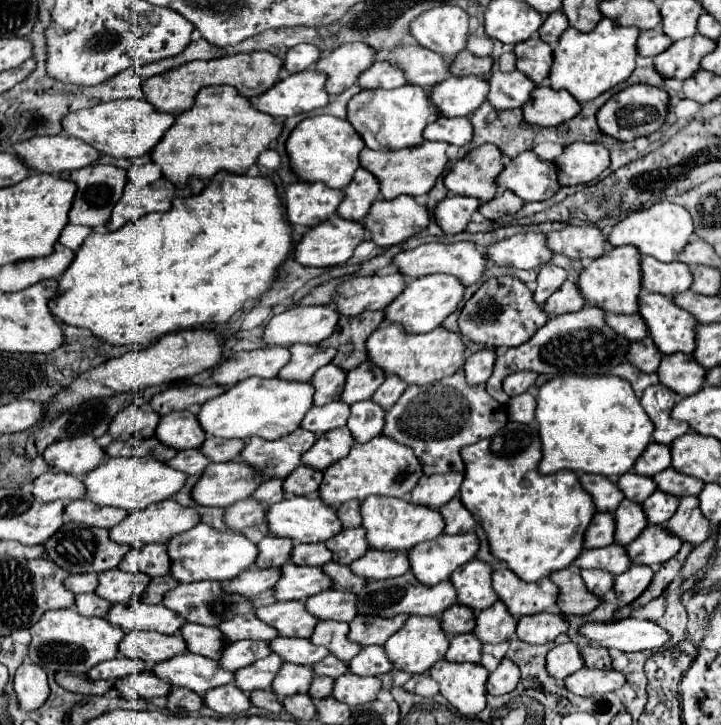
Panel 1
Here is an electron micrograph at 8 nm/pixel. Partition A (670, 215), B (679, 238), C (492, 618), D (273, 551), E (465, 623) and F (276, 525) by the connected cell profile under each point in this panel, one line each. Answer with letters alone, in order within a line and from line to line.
A B
C
D
E
F

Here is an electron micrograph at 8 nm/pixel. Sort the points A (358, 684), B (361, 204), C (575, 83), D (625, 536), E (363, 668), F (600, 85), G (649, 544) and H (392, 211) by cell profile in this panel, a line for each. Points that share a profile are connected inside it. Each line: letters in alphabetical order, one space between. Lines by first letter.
A
B
C F
D
E
G
H

